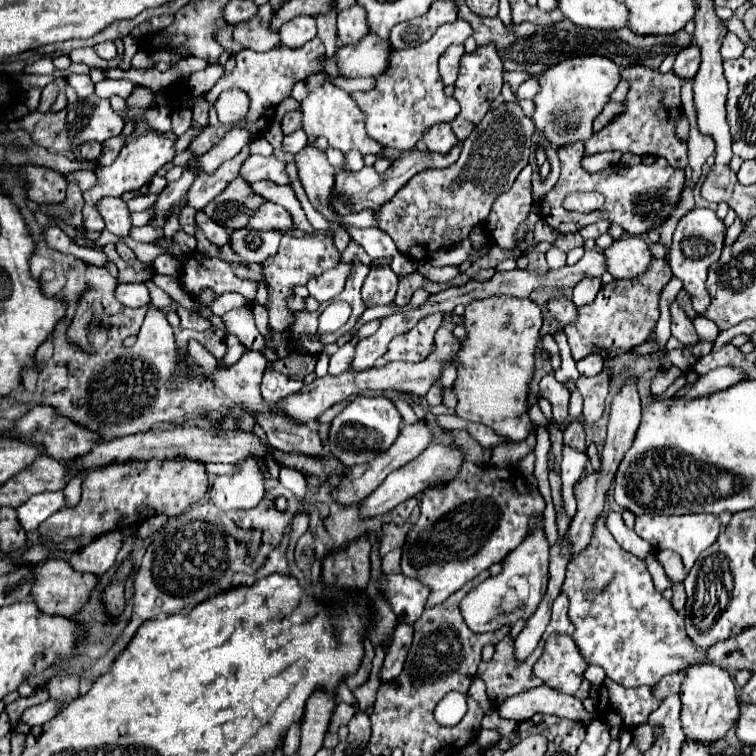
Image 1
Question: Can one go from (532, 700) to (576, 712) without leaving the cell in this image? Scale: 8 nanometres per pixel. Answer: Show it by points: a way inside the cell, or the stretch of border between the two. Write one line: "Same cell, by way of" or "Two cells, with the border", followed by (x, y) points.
Same cell, by way of (554, 705)

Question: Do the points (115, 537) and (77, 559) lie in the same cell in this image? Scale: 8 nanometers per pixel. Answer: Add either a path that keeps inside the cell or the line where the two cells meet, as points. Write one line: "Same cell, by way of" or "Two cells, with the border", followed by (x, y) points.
Same cell, by way of (96, 549)

